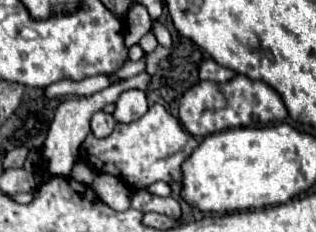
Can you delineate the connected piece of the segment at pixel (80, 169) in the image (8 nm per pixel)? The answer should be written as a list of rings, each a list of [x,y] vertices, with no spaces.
[[[78,161],[78,163],[74,165],[74,169],[72,169],[72,177],[74,177],[76,181],[84,183],[84,185],[90,185],[92,179],[94,179],[94,171],[92,171],[92,167],[90,167],[86,161]]]

